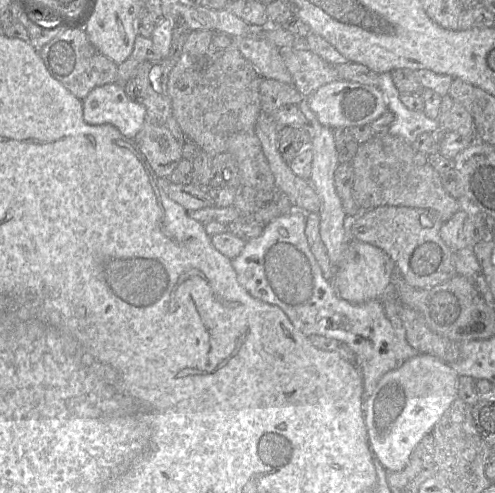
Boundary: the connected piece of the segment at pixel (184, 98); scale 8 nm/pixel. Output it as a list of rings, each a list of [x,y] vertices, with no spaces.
[[[210,30],[191,31],[169,74],[171,116],[200,150],[214,157],[226,152],[230,135],[254,130],[262,112],[259,93],[262,80],[253,65],[241,54],[234,38]]]

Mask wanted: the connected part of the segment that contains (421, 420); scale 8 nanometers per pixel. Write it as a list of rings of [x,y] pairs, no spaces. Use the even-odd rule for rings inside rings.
[[[418,354],[403,362],[403,364],[397,369],[387,372],[378,381],[372,394],[368,397],[368,399],[364,400],[363,410],[365,415],[365,424],[367,428],[369,444],[373,456],[376,456],[378,458],[380,463],[387,471],[392,471],[392,472],[401,471],[407,466],[410,459],[410,455],[412,454],[414,448],[417,446],[417,444],[421,441],[421,439],[426,434],[431,433],[434,425],[439,421],[443,413],[447,410],[447,408],[451,405],[451,403],[458,398],[458,379],[459,379],[459,375],[452,365],[447,364],[442,360],[440,360],[439,358],[432,355]]]

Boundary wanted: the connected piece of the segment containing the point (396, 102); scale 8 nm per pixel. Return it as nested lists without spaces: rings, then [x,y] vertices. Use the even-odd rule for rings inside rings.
[[[391,73],[379,74],[378,87],[385,98],[388,111],[394,116],[388,129],[390,135],[413,144],[422,133],[439,127],[437,119],[430,119],[423,111],[412,111],[404,106],[399,99],[400,94],[393,83]]]

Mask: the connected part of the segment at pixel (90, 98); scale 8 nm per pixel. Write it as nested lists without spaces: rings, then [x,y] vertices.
[[[118,83],[94,88],[82,101],[82,112],[86,124],[112,125],[132,140],[146,121],[145,107],[132,101]]]

